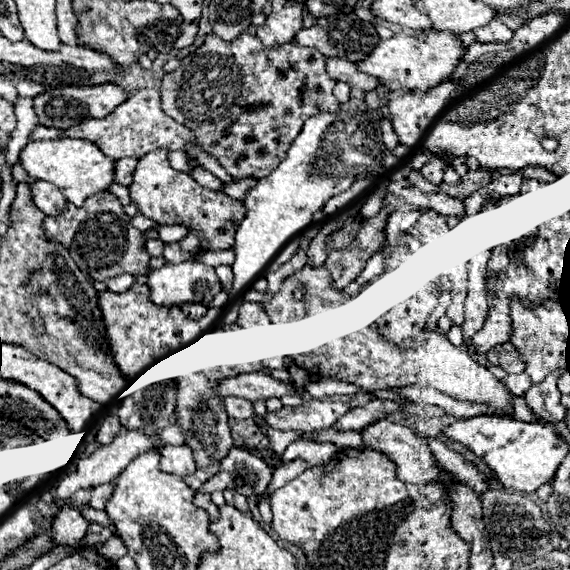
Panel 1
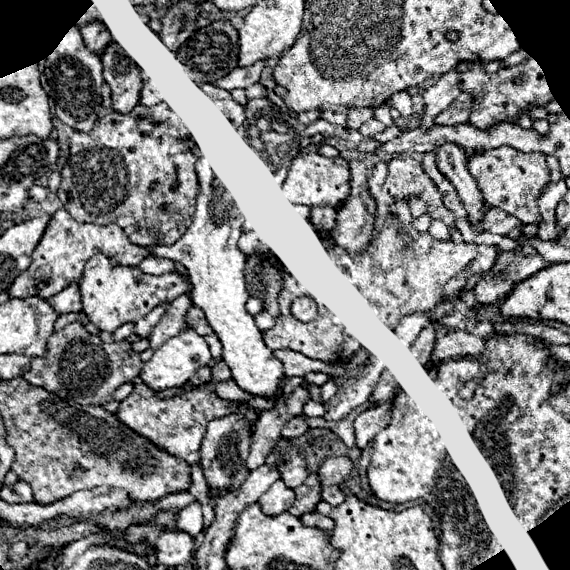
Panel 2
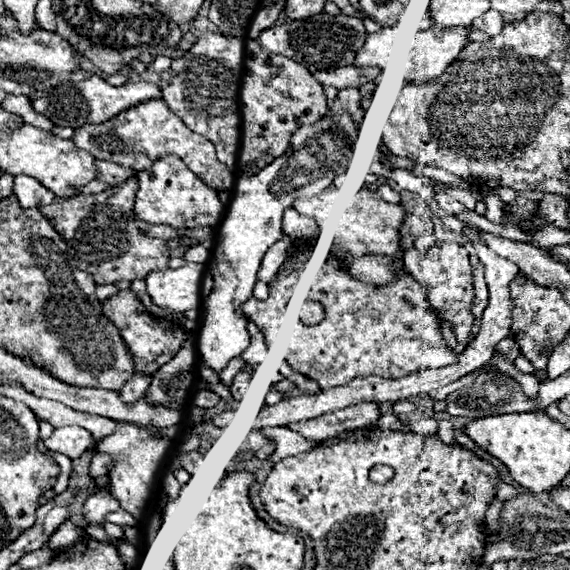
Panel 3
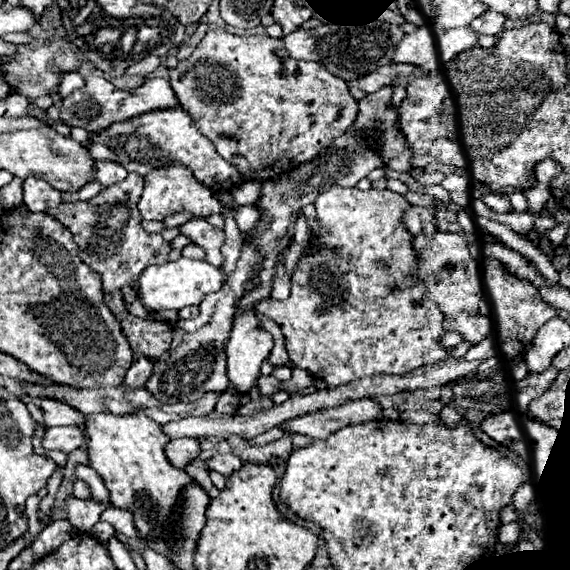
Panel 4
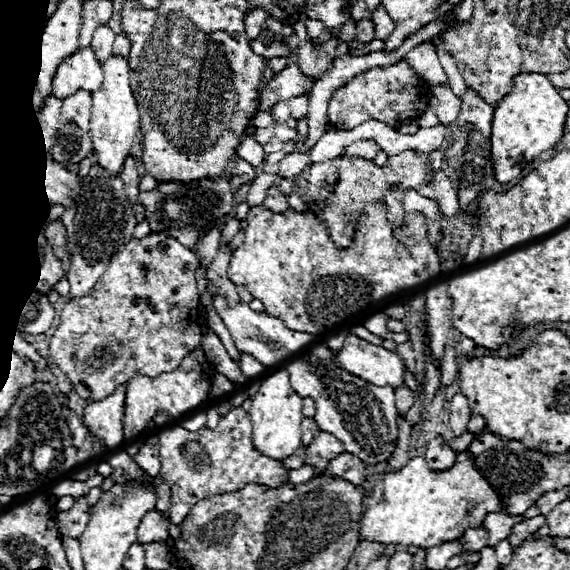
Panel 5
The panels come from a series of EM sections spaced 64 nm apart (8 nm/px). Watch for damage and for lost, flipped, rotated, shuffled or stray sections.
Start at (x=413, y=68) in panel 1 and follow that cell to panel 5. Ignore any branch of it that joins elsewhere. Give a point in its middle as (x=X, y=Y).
(x=115, y=122)

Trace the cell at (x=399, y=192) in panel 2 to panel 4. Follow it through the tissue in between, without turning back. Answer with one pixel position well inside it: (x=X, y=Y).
(x=453, y=276)

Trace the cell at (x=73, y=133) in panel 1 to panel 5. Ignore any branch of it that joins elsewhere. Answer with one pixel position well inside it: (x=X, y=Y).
(x=155, y=413)

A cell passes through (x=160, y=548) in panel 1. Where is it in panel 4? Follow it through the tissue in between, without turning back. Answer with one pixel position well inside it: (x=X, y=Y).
(x=128, y=450)

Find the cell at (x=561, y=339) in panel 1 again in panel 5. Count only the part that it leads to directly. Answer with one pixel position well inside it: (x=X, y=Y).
(x=391, y=95)

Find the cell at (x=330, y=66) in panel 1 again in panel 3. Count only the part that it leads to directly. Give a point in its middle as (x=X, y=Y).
(x=354, y=77)

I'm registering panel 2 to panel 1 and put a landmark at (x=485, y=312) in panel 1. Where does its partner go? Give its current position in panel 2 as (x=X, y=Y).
(x=462, y=194)

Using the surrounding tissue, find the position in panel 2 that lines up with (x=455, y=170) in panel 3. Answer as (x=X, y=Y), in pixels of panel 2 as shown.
(x=357, y=99)

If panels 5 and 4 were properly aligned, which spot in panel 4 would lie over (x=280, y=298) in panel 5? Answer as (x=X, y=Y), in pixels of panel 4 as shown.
(x=317, y=240)

